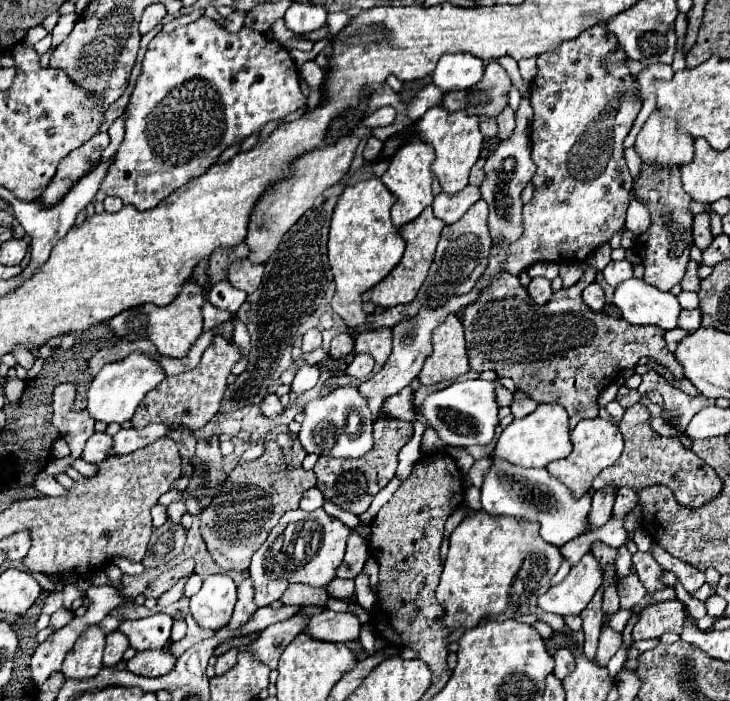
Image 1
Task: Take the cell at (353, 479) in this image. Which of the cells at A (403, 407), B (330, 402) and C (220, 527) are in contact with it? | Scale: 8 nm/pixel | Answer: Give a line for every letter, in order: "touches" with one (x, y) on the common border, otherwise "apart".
A: touches (395, 419)
B: touches (359, 456)
C: touches (315, 477)

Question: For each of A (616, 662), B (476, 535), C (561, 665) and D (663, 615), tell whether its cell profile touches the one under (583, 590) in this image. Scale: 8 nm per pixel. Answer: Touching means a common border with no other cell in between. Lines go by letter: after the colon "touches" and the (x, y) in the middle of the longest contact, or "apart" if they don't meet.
A: apart
B: touches (538, 599)
C: apart
D: apart

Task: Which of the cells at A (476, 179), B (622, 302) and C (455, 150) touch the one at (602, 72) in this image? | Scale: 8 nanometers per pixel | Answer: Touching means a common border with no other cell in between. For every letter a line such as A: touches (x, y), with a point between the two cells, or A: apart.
A: apart
B: apart
C: apart

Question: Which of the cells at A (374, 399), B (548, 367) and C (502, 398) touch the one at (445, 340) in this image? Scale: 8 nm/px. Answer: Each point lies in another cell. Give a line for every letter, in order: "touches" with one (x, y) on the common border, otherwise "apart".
A: touches (431, 339)
B: touches (465, 342)
C: apart

